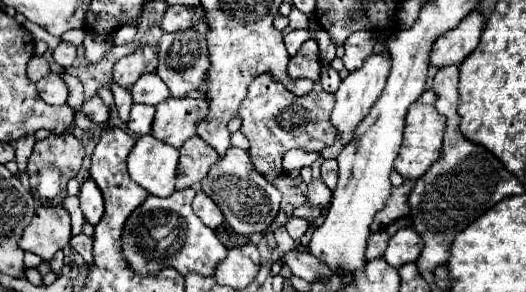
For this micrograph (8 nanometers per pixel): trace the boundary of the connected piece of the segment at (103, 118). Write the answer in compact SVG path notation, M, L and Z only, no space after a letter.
M93 97L91 101L87 101L87 103L83 105L83 113L85 113L91 121L95 121L95 123L107 123L109 117L111 117L111 111L109 111L109 107L103 103L101 97Z

